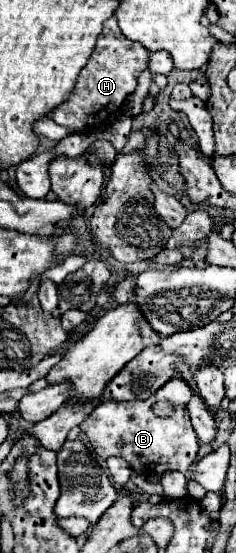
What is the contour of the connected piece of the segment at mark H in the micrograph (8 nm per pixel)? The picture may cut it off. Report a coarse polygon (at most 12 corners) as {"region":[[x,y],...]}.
{"region":[[115,17],[53,121],[71,133],[119,111],[149,67]]}

